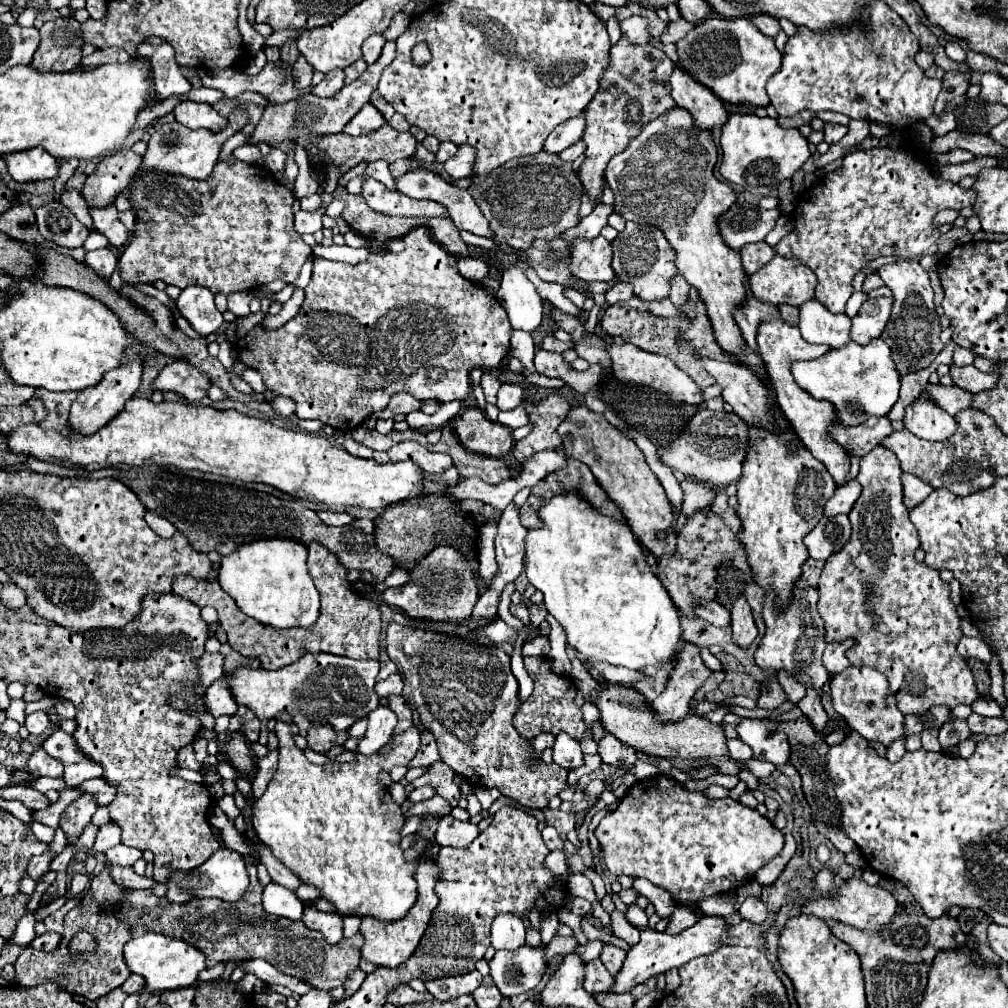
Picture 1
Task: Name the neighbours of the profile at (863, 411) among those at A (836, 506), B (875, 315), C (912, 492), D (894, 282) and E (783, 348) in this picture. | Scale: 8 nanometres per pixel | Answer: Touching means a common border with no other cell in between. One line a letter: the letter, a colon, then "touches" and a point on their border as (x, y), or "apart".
A: apart
B: touches (866, 343)
C: apart
D: touches (890, 356)
E: touches (807, 391)

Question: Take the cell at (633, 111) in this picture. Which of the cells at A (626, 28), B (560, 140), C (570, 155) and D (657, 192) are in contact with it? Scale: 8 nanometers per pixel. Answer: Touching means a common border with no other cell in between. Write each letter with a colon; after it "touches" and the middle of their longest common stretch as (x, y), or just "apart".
A: touches (632, 43)
B: touches (584, 124)
C: touches (585, 145)
D: touches (631, 140)

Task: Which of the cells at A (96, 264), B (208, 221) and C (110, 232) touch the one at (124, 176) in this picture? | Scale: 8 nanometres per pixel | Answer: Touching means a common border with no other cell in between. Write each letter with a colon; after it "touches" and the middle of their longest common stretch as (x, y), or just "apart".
A: apart
B: touches (131, 180)
C: touches (101, 207)

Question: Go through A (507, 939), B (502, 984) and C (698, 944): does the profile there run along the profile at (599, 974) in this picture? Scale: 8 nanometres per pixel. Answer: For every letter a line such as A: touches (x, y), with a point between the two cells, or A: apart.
A: apart
B: apart
C: touches (610, 984)

